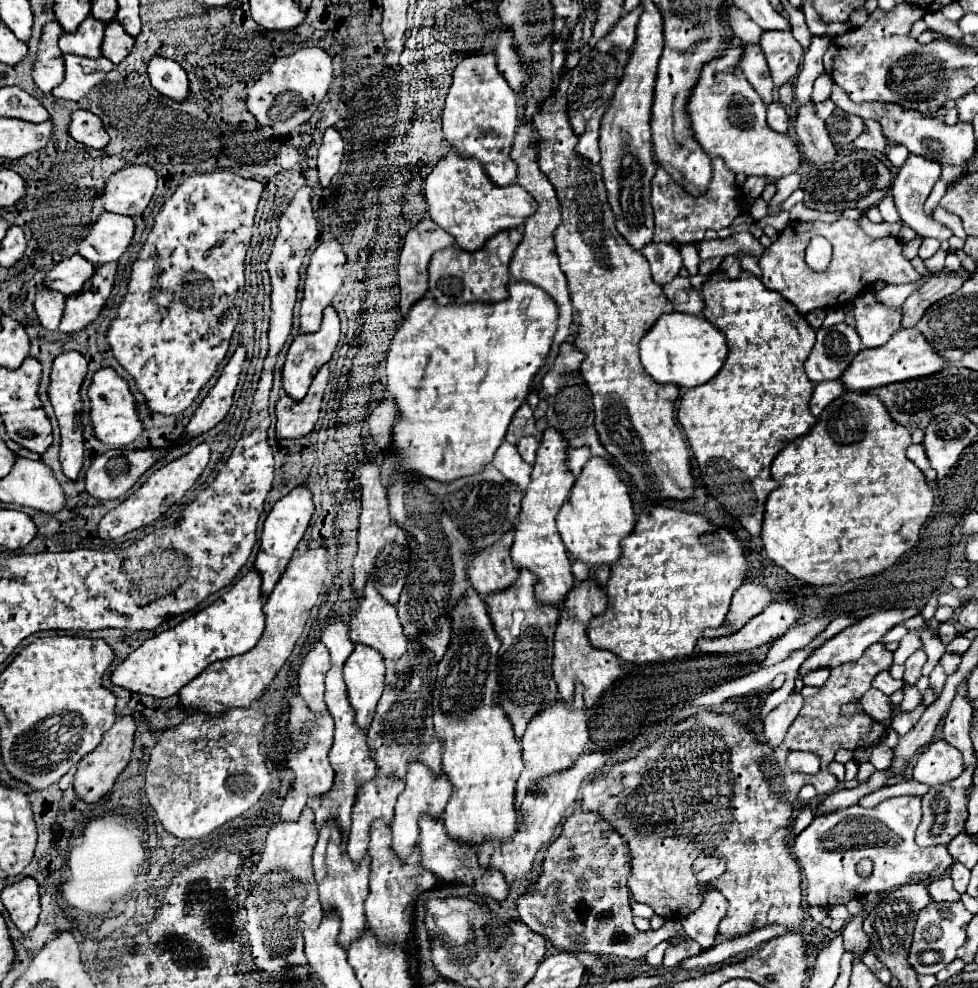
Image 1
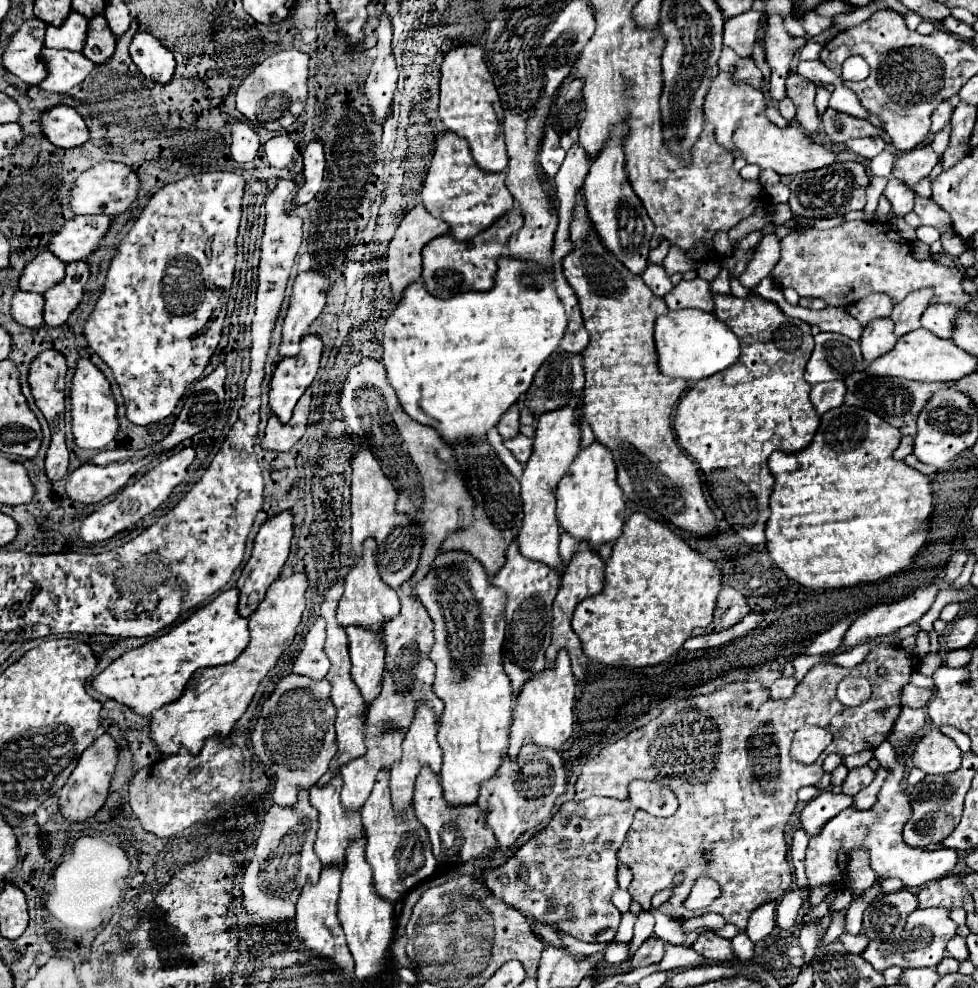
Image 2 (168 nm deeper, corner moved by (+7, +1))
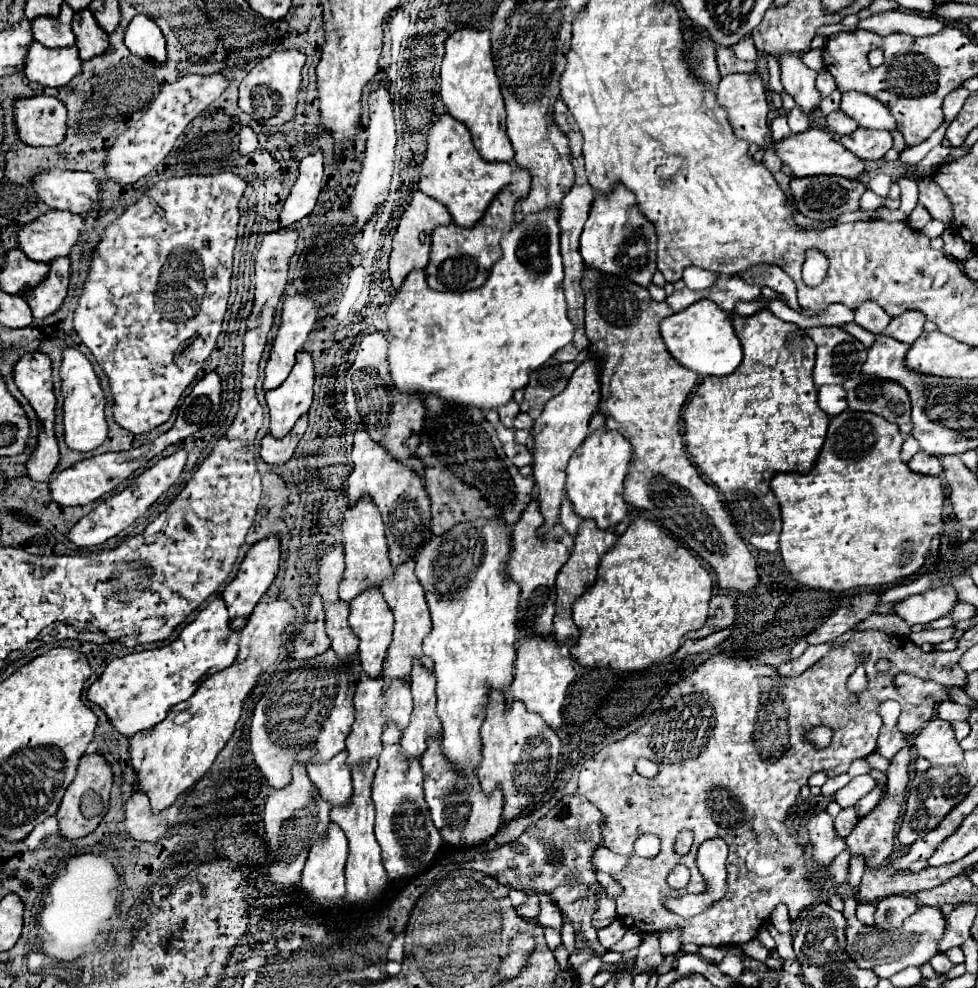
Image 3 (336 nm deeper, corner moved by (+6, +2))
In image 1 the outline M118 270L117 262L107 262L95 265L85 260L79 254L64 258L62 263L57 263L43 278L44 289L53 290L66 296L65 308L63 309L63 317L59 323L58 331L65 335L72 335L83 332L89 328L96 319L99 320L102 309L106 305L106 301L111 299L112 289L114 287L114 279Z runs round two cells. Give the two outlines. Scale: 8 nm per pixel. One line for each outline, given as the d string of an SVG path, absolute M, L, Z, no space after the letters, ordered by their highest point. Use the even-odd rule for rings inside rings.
M72 254L47 272L47 276L43 278L44 289L59 292L66 297L79 293L94 274L95 266L79 254Z
M107 262L95 266L95 272L83 285L79 293L66 297L63 317L58 331L65 335L83 332L96 319L99 320L106 301L111 299L114 279L118 270L117 262Z

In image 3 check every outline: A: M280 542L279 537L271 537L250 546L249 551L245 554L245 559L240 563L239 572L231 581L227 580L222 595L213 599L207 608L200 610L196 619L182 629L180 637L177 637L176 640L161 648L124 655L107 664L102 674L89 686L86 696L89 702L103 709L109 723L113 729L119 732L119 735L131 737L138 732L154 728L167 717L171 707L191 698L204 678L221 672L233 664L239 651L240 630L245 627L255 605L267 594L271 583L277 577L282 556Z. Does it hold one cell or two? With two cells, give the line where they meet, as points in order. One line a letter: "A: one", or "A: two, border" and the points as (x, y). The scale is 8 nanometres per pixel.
A: two, border (221, 596), (227, 611), (228, 625), (233, 630), (239, 631)

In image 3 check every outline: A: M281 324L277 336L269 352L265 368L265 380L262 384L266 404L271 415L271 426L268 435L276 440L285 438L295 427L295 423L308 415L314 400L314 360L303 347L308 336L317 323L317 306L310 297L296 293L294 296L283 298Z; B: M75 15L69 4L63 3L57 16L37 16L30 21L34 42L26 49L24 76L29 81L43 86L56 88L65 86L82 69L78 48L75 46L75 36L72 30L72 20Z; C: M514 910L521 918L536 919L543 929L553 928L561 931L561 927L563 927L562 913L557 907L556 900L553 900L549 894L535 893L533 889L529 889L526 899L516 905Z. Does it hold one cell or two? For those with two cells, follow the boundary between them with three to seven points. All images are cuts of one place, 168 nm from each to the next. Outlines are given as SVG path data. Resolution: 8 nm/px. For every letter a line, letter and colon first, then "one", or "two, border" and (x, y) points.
A: two, border (302, 350), (295, 356), (292, 368), (284, 380), (266, 392)
B: two, border (34, 41), (39, 41), (48, 47), (74, 45)
C: two, border (538, 893), (539, 910), (536, 918)

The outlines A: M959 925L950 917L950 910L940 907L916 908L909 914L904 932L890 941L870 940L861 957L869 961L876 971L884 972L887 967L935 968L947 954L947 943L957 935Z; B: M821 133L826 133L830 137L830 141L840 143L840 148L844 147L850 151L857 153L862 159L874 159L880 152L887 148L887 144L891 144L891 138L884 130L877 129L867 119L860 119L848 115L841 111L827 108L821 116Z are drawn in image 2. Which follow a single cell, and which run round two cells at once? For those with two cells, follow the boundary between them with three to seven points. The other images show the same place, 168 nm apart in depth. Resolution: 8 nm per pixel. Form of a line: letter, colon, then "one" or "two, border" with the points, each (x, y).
A: one
B: two, border (887, 143), (879, 135), (868, 135), (849, 139), (844, 146)

